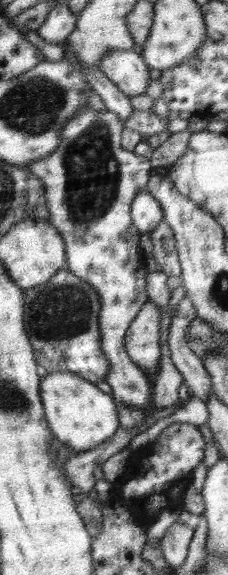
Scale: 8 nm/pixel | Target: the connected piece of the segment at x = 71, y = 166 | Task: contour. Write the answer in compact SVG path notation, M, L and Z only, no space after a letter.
M89 104L81 110L75 110L75 116L67 120L61 130L61 142L53 154L44 160L31 162L27 171L43 181L45 196L43 200L48 210L48 220L58 229L65 241L66 268L75 276L86 280L99 293L101 310L99 312L99 331L101 348L110 363L104 382L111 386L115 403L131 408L149 411L153 395L153 386L147 373L143 373L125 351L125 336L129 325L137 317L143 305L150 300L146 290L147 270L139 258L141 233L133 224L130 208L137 193L147 190L150 178L150 161L144 156L137 156L133 151L124 150L121 137L124 126L116 114L109 110L95 111Z

